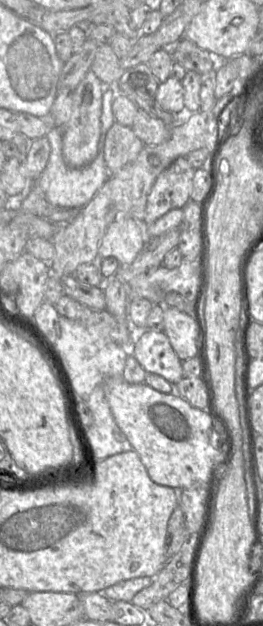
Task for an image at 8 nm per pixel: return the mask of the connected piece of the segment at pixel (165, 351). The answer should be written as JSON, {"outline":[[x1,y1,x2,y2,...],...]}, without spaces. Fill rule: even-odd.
{"outline":[[147,330,135,342,131,343,129,355,133,355,146,373,157,374,176,385,183,377,182,361,174,352,164,331]]}

